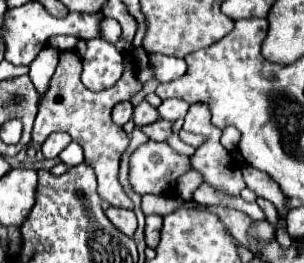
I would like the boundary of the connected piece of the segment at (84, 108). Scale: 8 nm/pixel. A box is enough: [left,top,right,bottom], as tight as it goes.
[32,50,142,210]

